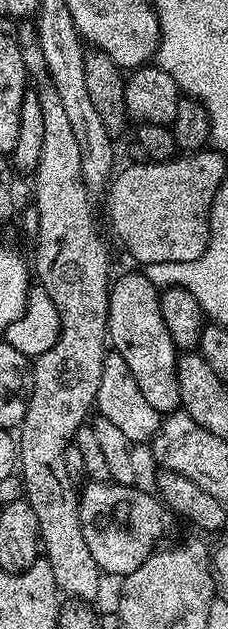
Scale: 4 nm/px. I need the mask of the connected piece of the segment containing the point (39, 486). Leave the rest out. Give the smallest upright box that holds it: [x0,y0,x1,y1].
[17,25,111,601]

